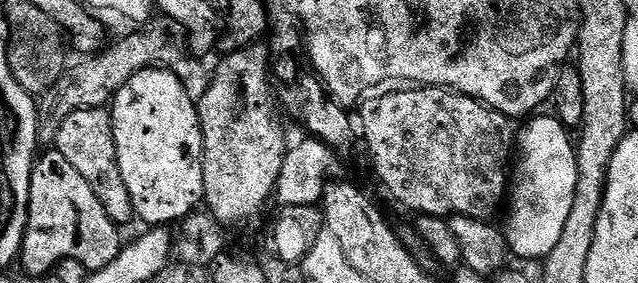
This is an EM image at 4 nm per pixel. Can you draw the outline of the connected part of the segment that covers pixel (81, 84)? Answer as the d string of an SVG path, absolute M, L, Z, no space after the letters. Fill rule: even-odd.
M155 18L142 25L138 30L131 30L128 36L120 38L116 44L108 43L98 54L88 55L76 68L68 67L61 79L44 92L38 101L39 143L51 146L55 135L61 130L61 122L82 108L101 108L112 99L114 93L146 68L168 68L171 72L182 73L189 61L189 49L183 27L170 18Z

